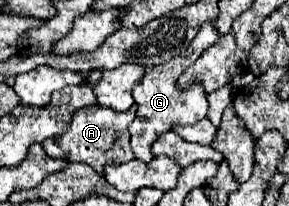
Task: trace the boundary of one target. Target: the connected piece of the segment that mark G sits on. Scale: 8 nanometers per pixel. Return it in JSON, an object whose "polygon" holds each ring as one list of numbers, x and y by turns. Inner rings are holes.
{"polygon":[[211,22,203,24,197,32,197,36,191,40,189,48,169,60,167,64,159,64,151,70,145,70,143,78,139,80,139,84,133,88,133,98,137,104,137,118,129,124,129,134,131,134,131,146,135,152,135,158,141,162,151,162,155,156,151,152,151,144,167,130,171,130,173,126,187,126,187,124,195,124,199,120,205,118,207,114,207,94,203,92,203,88,199,84,193,84,187,90,177,90,177,78,181,76,181,72,185,72,201,54,203,50,207,50,209,46,213,46,219,40,215,28,211,26]]}

